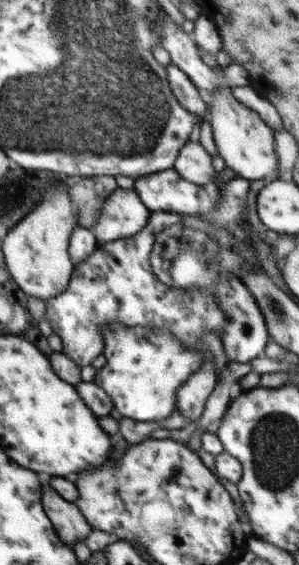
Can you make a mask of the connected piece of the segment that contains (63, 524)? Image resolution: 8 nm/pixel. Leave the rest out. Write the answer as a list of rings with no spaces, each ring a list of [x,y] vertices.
[[[40,475],[43,485],[42,506],[51,520],[61,541],[73,549],[79,540],[84,540],[93,531],[92,525],[85,519],[77,504],[63,499],[51,485],[52,477]]]

